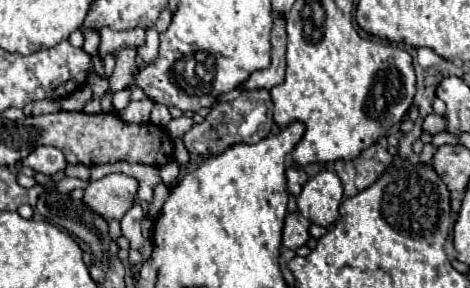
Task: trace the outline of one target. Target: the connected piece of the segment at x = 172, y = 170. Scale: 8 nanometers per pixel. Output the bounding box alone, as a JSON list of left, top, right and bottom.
[159,159,180,188]

